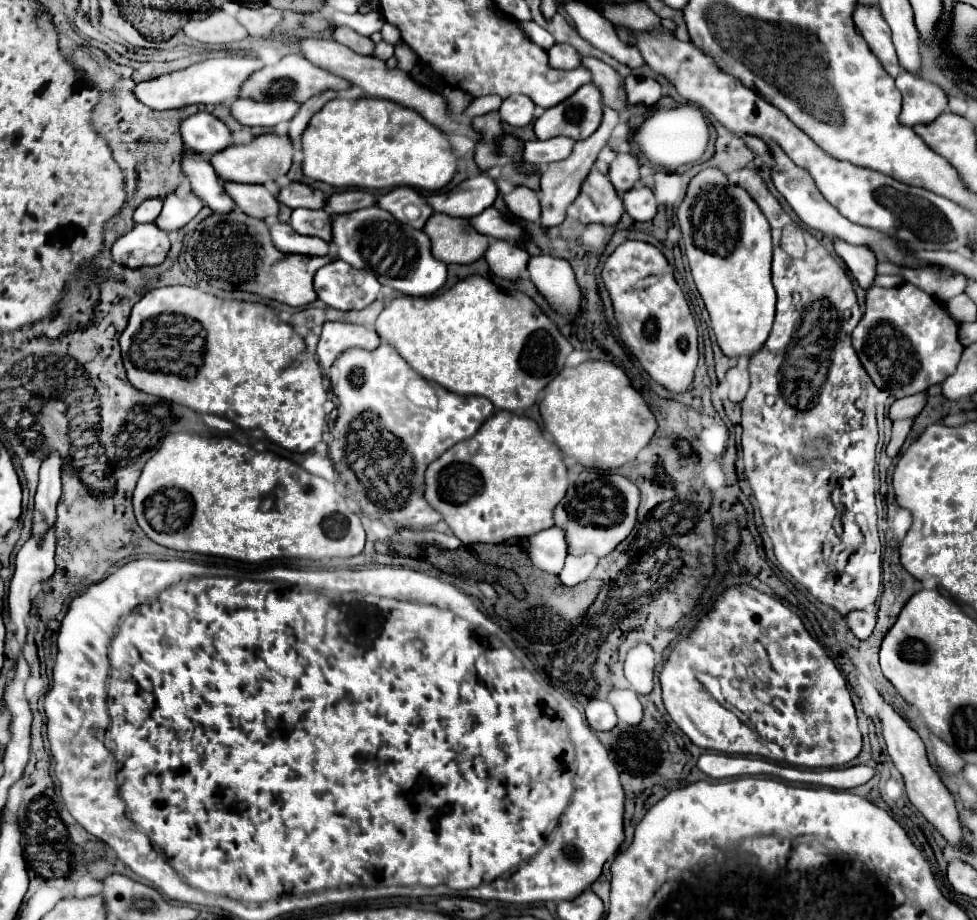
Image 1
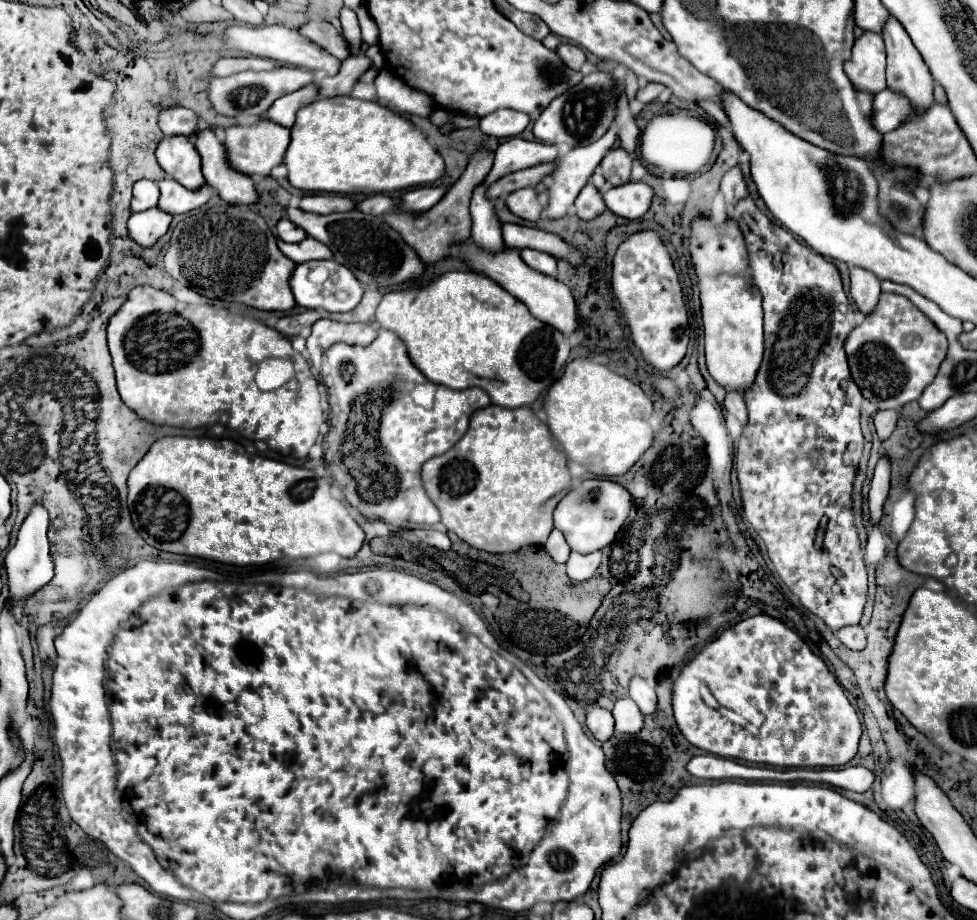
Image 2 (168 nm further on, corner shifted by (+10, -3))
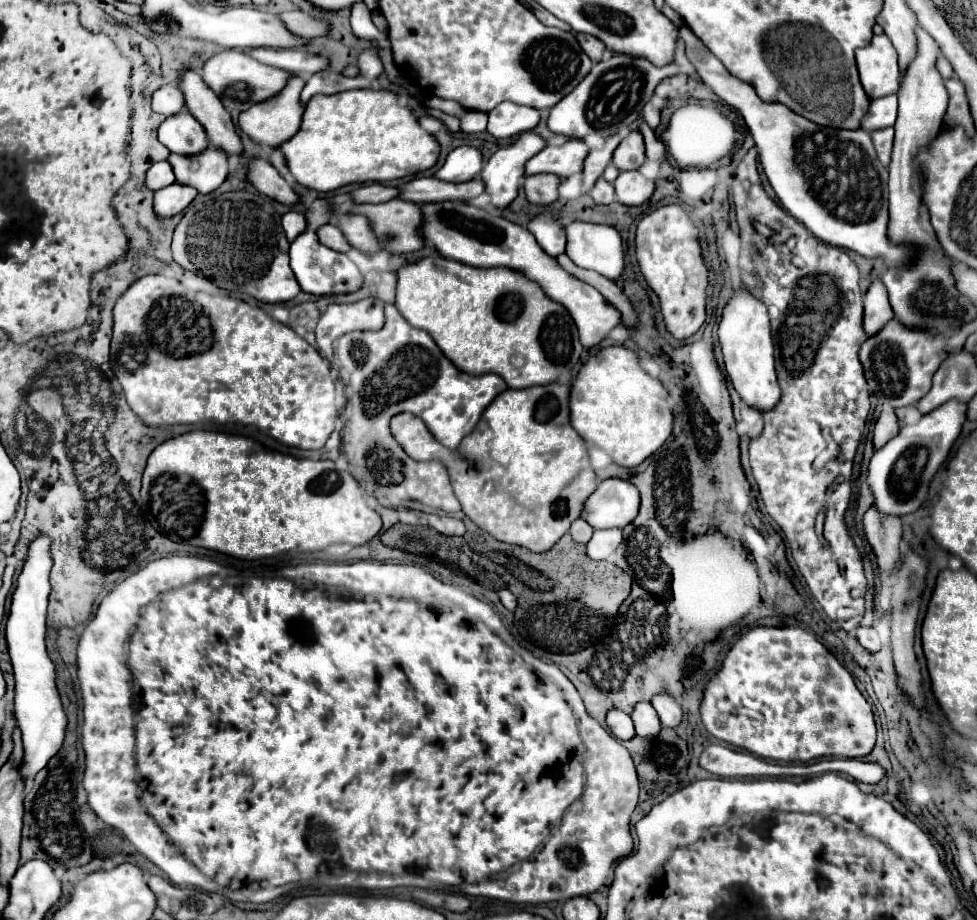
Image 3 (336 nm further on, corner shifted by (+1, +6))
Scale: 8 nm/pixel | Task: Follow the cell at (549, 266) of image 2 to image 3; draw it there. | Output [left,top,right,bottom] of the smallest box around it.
[527,213,565,257]

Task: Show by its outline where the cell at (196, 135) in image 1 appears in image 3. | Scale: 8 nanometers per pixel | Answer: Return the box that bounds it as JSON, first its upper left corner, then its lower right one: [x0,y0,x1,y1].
[153,85,183,117]

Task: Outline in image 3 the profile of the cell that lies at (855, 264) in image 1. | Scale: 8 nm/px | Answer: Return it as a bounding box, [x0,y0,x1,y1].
[863,279,891,335]

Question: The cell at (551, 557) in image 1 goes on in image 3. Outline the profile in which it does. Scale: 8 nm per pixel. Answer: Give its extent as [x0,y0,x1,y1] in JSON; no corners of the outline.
[569,519,593,545]

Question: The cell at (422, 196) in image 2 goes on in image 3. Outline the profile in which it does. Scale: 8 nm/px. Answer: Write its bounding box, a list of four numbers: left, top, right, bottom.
[435,147,481,183]

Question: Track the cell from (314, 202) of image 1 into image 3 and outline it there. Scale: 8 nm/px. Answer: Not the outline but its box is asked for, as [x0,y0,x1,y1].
[349,183,399,205]

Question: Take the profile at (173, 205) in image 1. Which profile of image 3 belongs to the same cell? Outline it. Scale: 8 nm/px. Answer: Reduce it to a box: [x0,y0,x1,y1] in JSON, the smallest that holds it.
[169,147,229,195]

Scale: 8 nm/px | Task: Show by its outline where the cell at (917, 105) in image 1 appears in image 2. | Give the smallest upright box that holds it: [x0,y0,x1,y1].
[872,90,912,134]

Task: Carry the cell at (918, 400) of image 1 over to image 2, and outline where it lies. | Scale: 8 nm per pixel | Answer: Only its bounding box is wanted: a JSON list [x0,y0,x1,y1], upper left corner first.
[874,410,898,440]

